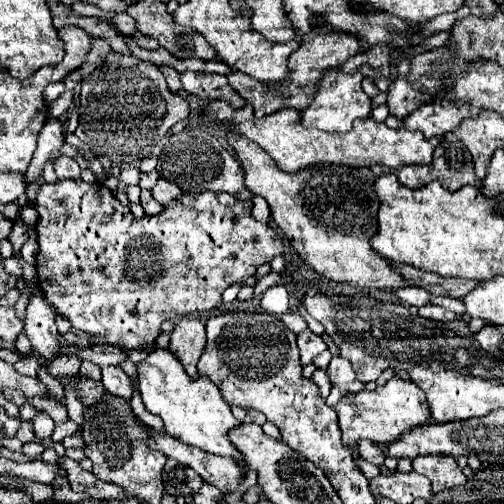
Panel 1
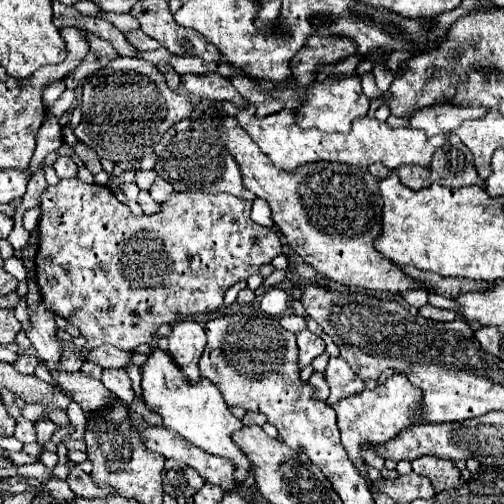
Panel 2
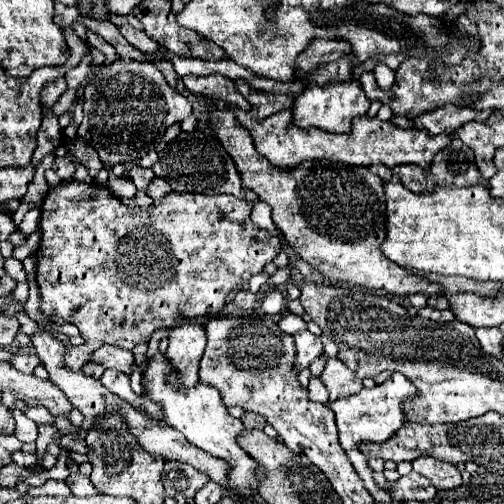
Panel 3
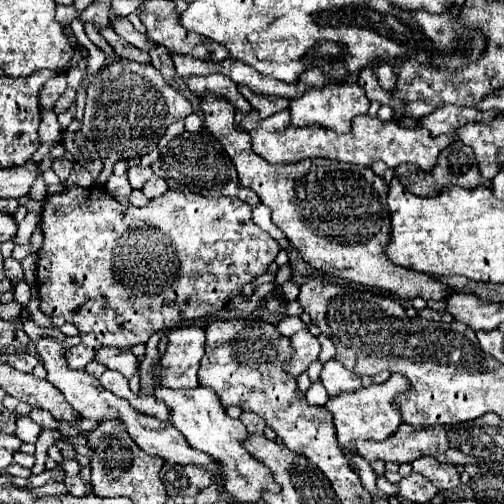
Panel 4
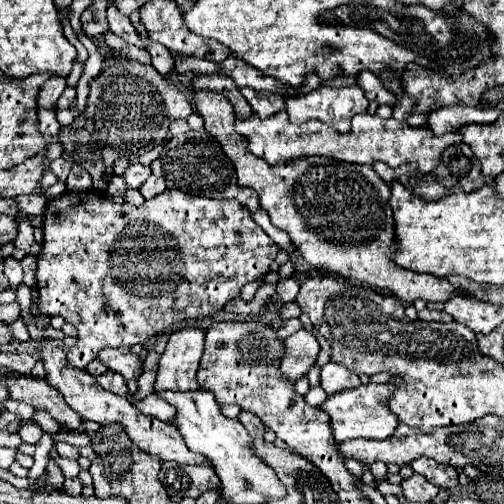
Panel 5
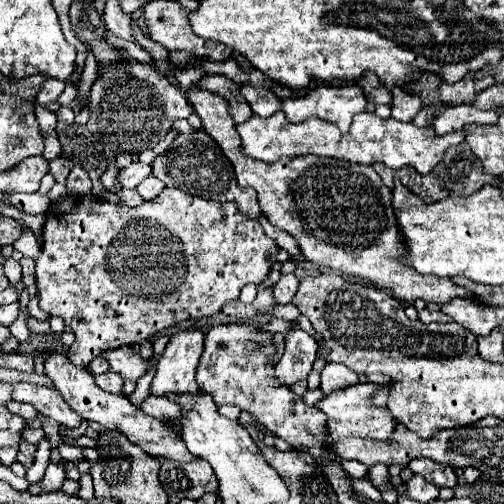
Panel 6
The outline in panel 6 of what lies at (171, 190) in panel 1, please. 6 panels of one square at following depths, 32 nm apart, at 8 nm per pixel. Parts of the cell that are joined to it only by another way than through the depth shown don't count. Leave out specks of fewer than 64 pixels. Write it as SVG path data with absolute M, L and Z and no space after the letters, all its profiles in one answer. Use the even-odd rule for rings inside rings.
M148 176L144 182L140 182L138 186L136 186L136 190L140 192L140 196L144 198L144 200L152 200L152 198L156 198L162 190L164 190L164 182L162 180L158 180L156 176Z

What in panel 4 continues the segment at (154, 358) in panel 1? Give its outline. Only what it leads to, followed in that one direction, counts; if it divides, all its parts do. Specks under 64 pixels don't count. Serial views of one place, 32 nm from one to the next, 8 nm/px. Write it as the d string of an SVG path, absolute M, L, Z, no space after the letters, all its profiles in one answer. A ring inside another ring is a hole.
M160 362L152 366L152 376L154 376L152 396L168 406L170 410L168 422L172 422L172 426L184 434L186 442L192 448L210 454L216 462L222 464L222 476L226 480L224 490L236 502L258 502L262 498L262 490L278 492L278 486L272 482L270 470L262 462L258 462L254 456L250 456L242 446L242 440L248 438L248 430L240 420L234 420L226 414L224 406L220 404L220 398L212 388L206 388L206 386L196 386L190 390L164 388L160 384Z

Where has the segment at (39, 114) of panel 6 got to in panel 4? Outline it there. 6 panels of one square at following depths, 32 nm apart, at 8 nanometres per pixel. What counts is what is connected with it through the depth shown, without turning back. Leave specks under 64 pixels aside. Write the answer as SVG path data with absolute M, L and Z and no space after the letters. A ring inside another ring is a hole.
M42 108L42 122L40 122L40 148L36 150L36 156L32 160L42 162L44 156L50 154L52 146L62 142L62 128L56 120L56 114L52 110L44 110Z

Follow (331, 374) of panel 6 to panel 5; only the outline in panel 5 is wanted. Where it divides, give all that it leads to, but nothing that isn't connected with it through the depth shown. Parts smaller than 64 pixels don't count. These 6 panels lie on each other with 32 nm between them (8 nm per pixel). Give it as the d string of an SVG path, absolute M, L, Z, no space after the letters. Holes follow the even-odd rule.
M328 362L326 366L322 366L322 388L330 396L348 388L358 388L358 386L360 386L360 378L348 368L344 368L342 364Z

